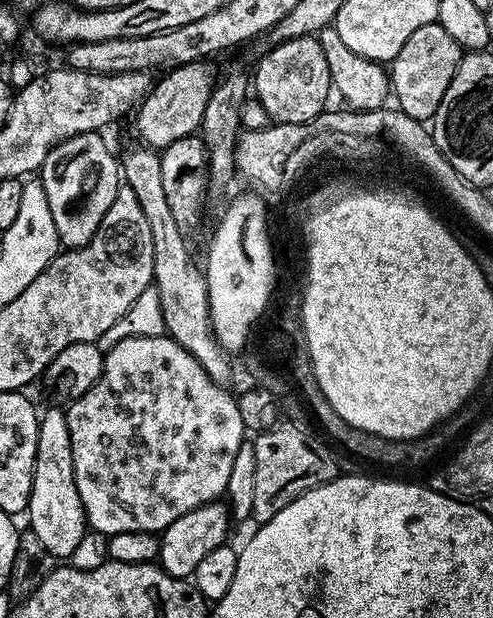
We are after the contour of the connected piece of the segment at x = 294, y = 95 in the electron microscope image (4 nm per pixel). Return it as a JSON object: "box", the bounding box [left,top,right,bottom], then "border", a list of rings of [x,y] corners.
{"box":[252,35,331,124],"border":[[[305,35],[283,40],[271,48],[272,50],[266,53],[257,64],[254,78],[252,74],[252,90],[255,98],[257,98],[273,123],[300,124],[312,121],[320,113],[319,109],[317,107],[306,107],[314,98],[319,98],[322,102],[326,101],[331,90],[331,87],[326,85],[330,82],[330,69],[328,68],[327,56],[324,54],[321,39],[315,35]]]}

